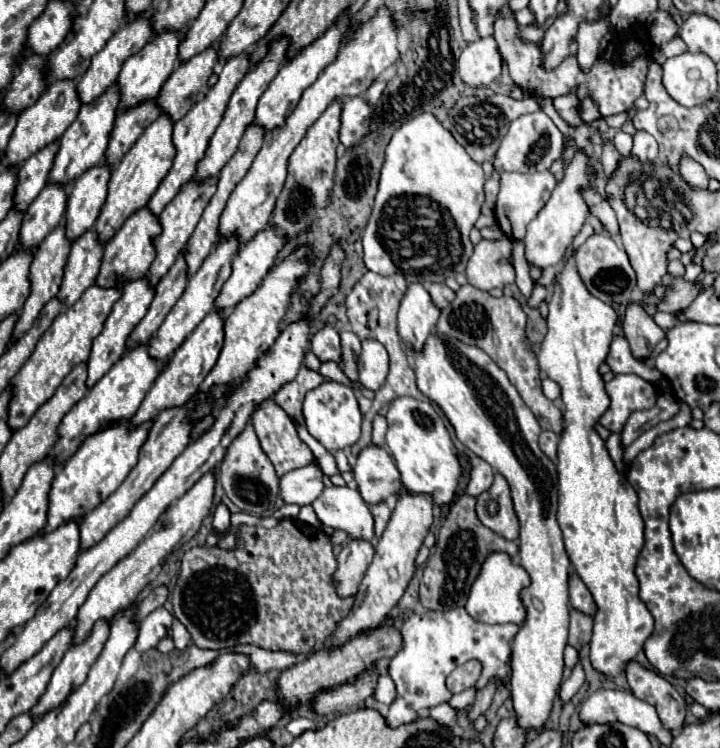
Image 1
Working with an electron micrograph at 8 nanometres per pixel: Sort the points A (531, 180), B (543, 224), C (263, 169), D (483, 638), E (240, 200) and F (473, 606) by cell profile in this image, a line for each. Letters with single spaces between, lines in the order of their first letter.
A
B
C E
D
F

